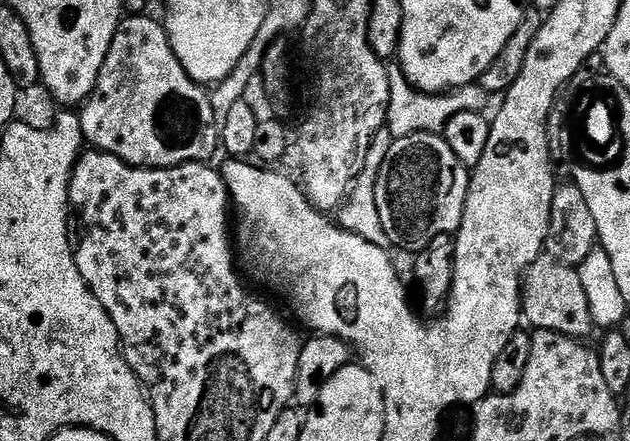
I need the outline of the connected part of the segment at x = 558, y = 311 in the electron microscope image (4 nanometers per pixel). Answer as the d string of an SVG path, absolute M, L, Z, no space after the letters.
M545 255L535 259L522 278L522 315L527 322L531 321L534 324L535 330L547 329L579 339L586 339L586 336L592 331L595 332L596 329L592 319L592 310L588 308L588 298L585 297L584 287L580 284L577 268Z

